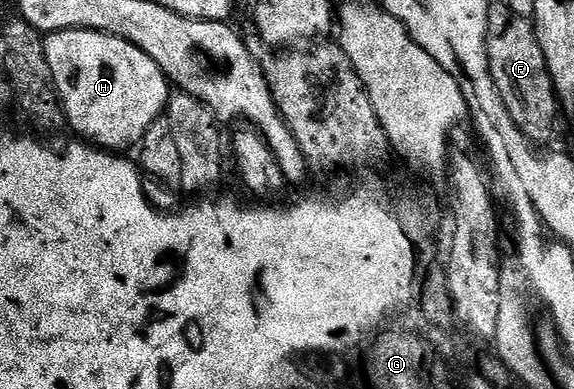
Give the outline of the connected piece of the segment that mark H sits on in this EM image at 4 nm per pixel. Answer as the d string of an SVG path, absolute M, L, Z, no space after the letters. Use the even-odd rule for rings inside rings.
M54 31L45 38L44 44L64 105L67 126L73 127L81 140L105 151L124 153L131 143L139 144L154 121L165 114L170 100L168 78L151 57L130 41L100 31Z

